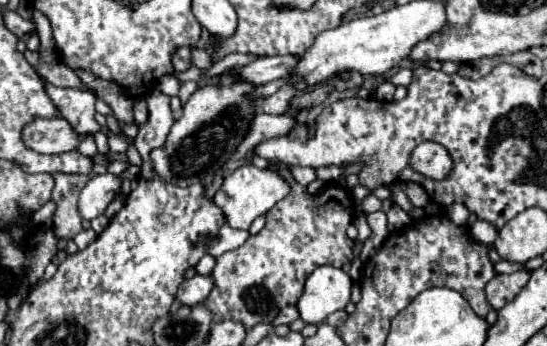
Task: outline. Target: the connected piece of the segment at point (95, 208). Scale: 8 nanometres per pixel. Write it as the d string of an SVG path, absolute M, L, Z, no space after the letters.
M129 166L129 170L123 172L123 176L113 176L109 172L101 174L101 176L93 176L87 186L81 190L79 194L79 216L85 220L93 220L97 216L101 216L107 208L107 204L113 200L113 196L121 190L121 182L127 180L135 180L141 174L139 166Z

